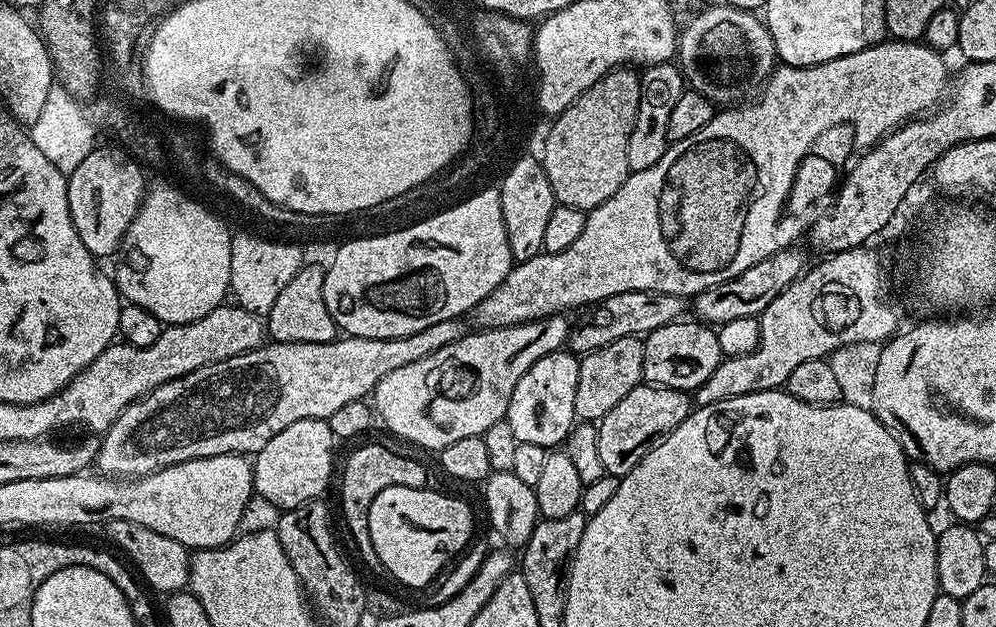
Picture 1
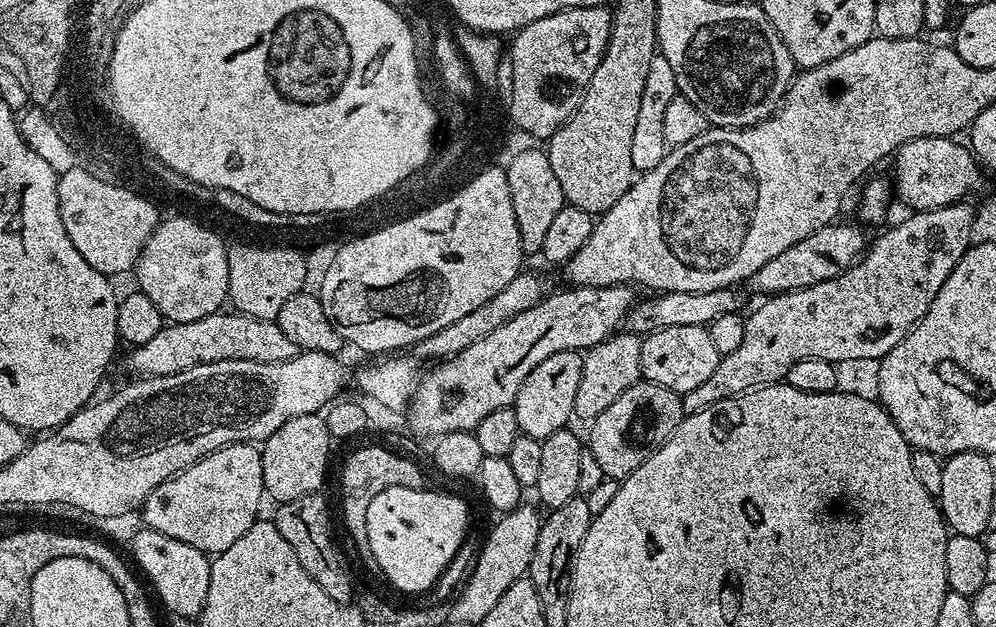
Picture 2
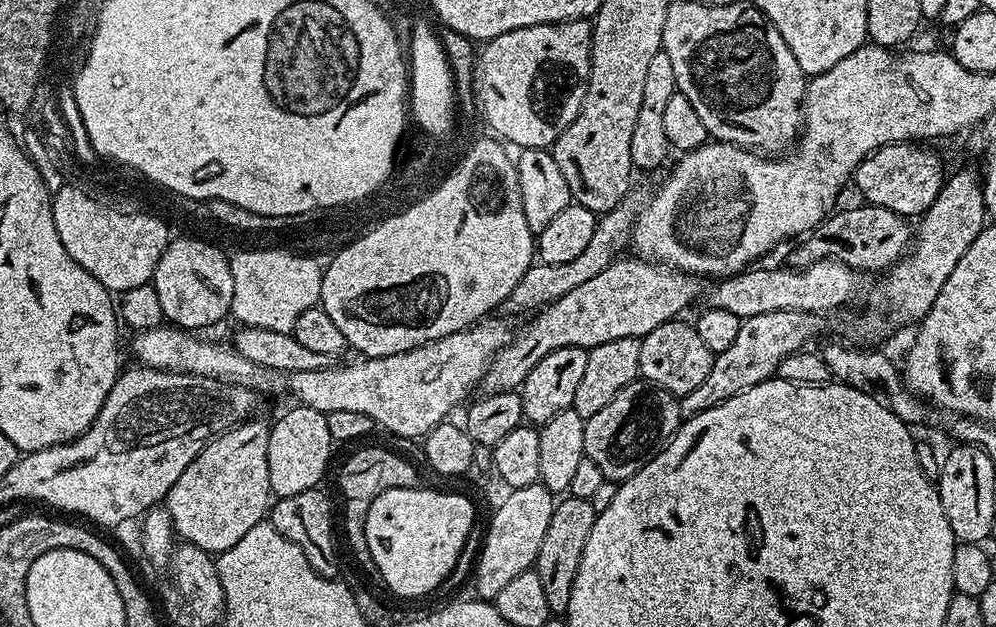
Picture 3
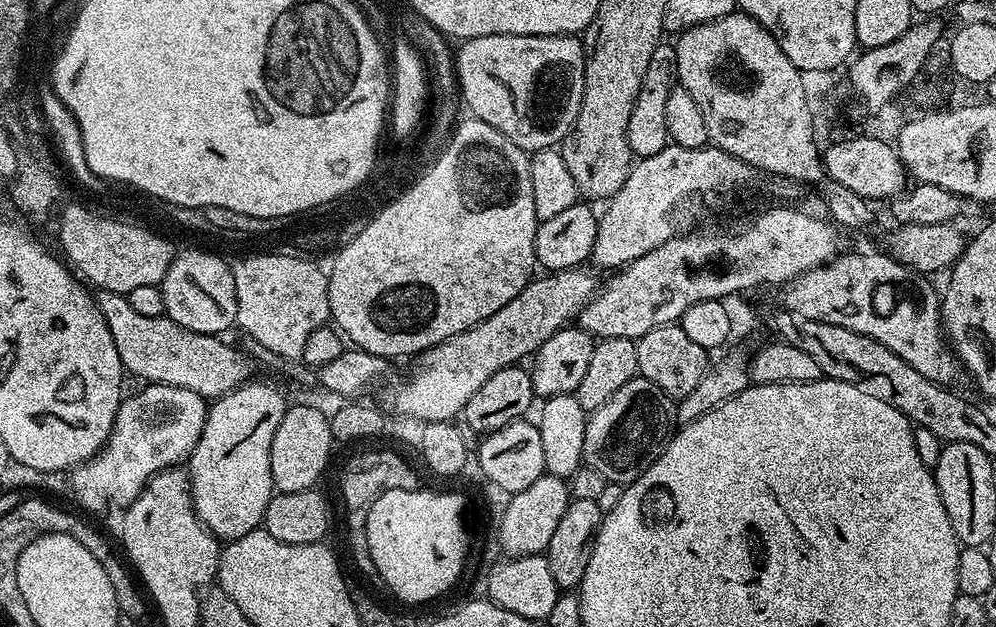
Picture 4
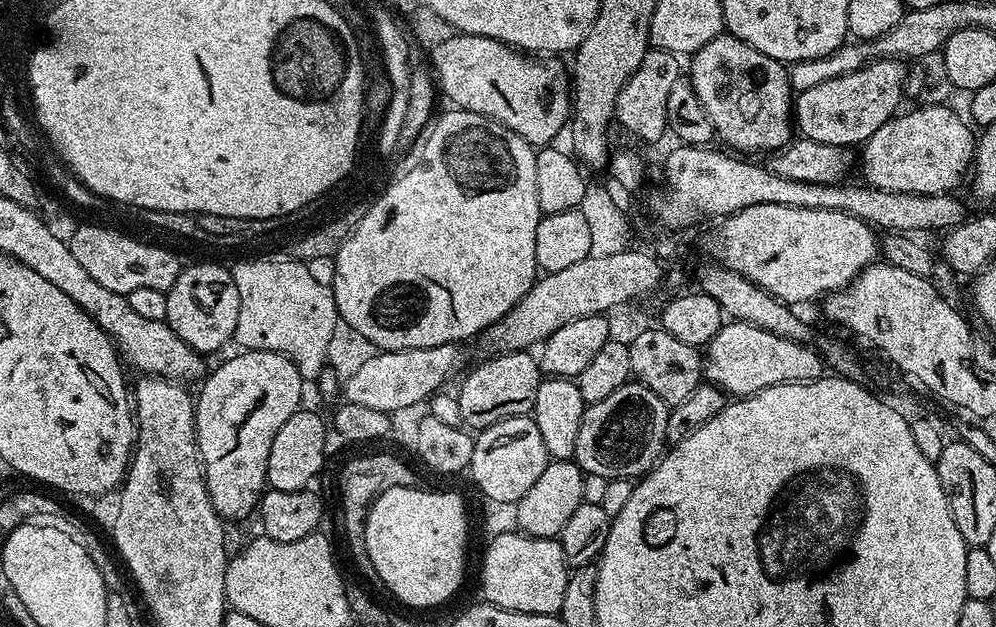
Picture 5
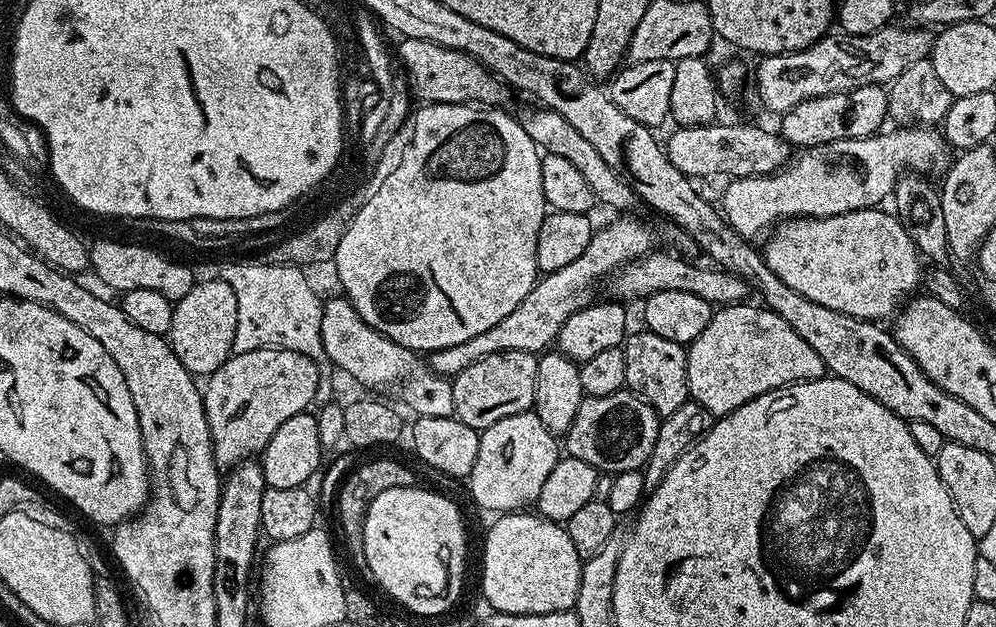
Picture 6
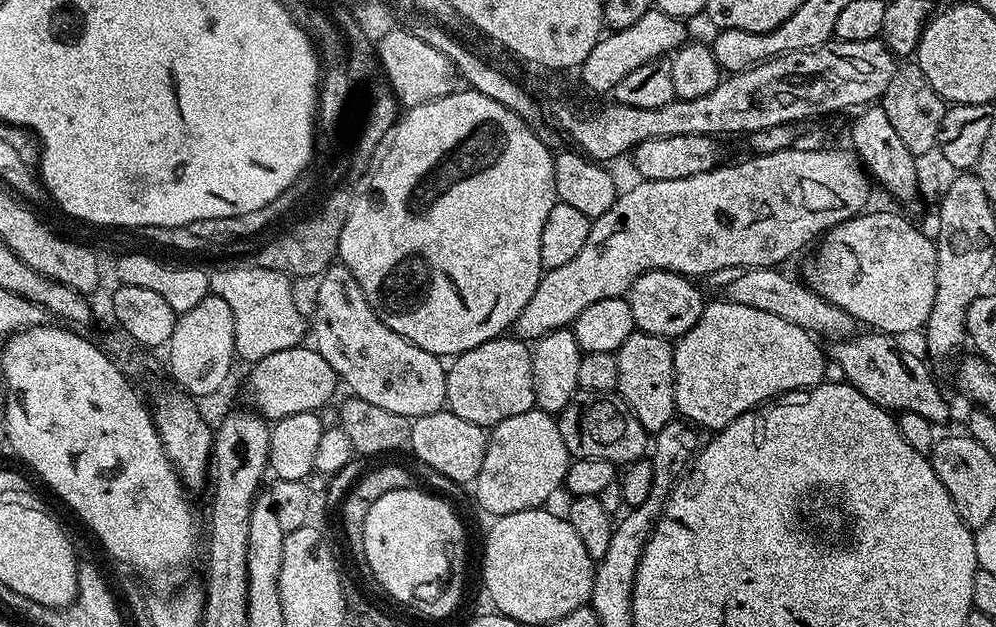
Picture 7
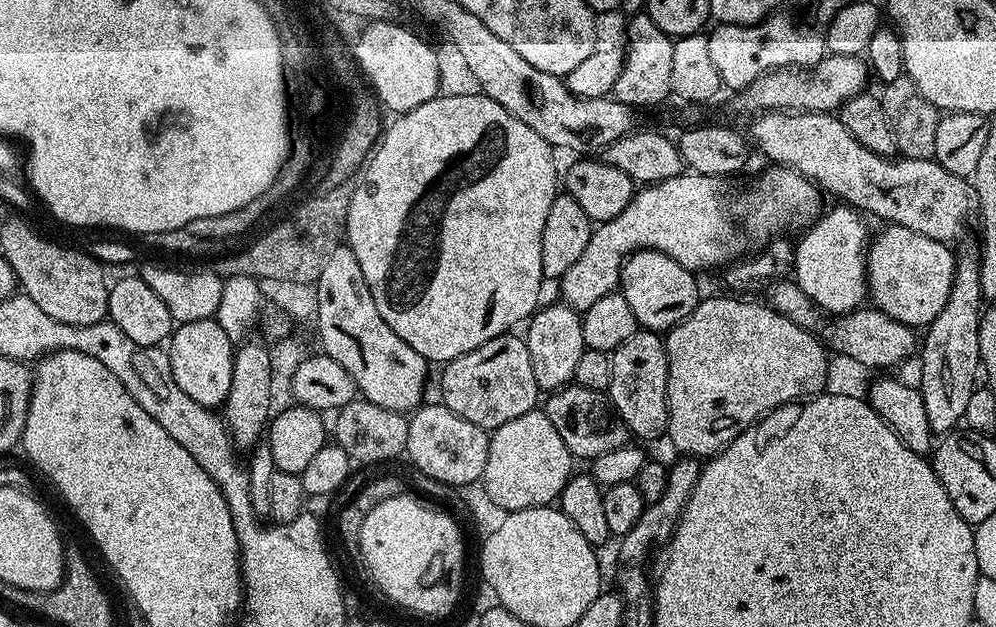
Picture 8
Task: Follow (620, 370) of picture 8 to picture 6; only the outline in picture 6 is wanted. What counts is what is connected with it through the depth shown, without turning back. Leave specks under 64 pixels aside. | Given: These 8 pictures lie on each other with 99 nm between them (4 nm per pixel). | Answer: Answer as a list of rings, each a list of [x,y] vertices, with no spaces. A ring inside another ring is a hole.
[[[647,330],[639,331],[633,331],[622,345],[626,358],[626,388],[635,396],[640,396],[655,410],[657,416],[663,418],[674,414],[678,406],[690,399],[686,378],[688,353],[685,345],[670,342],[670,338],[662,338]]]

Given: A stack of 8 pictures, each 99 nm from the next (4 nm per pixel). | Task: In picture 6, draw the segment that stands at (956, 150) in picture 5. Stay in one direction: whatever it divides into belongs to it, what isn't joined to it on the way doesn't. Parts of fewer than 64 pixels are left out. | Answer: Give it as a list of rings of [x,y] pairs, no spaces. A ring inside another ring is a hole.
[[[896,126],[892,130],[893,132],[884,130],[877,135],[863,136],[857,140],[839,140],[806,148],[779,172],[771,172],[769,176],[741,176],[733,179],[729,183],[732,185],[724,192],[723,215],[730,227],[740,236],[754,238],[752,236],[762,235],[763,237],[769,230],[775,229],[777,224],[786,220],[795,220],[798,216],[826,218],[853,212],[859,208],[874,208],[883,205],[896,188],[896,181],[905,173],[933,174],[932,172],[937,172],[940,174],[947,169],[950,163],[950,149],[947,140],[935,127]]]

